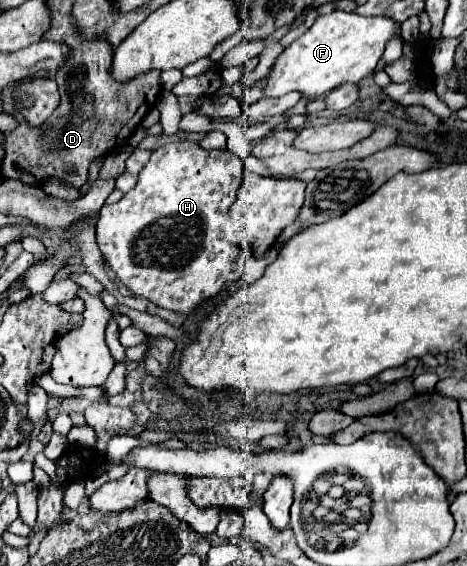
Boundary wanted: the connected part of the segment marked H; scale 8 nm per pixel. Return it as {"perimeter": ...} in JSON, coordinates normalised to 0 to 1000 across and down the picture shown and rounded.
{"perimeter":[[[415,247],[364,251],[334,261],[321,276],[321,286],[296,307],[291,329],[270,339],[248,360],[218,364],[214,371],[206,431],[231,473],[240,473],[253,495],[283,519],[308,523],[347,544],[394,555],[415,551],[433,534],[484,512],[501,498],[501,481],[505,491],[518,488],[514,456],[522,445],[514,435],[493,431],[480,417],[480,392],[514,336],[518,304],[518,279],[484,261],[441,265]]]}

